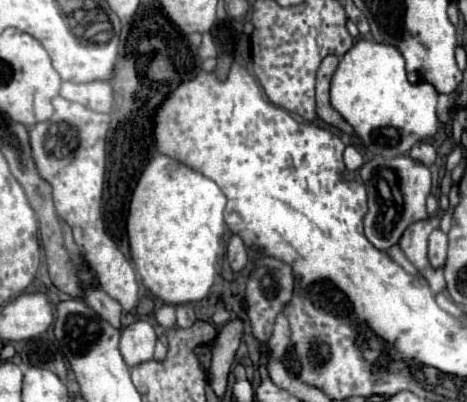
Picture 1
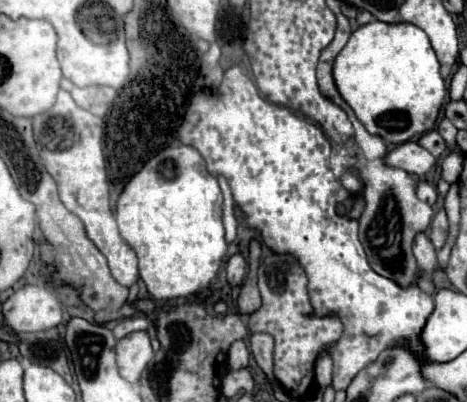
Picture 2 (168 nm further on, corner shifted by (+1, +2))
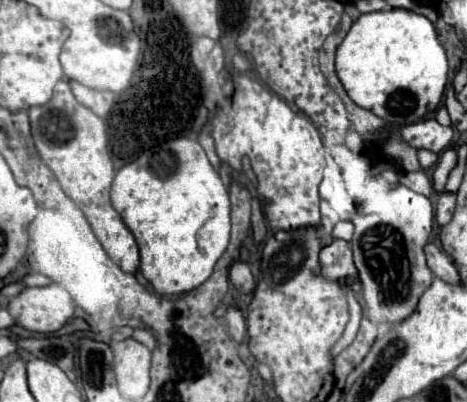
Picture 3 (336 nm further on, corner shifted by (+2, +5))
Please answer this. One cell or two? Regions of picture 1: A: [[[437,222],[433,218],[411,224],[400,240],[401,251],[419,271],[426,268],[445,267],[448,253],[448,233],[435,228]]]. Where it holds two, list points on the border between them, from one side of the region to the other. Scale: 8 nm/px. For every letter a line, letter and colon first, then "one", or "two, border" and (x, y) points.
A: two, border (435, 228), (427, 237), (427, 256), (430, 266)

